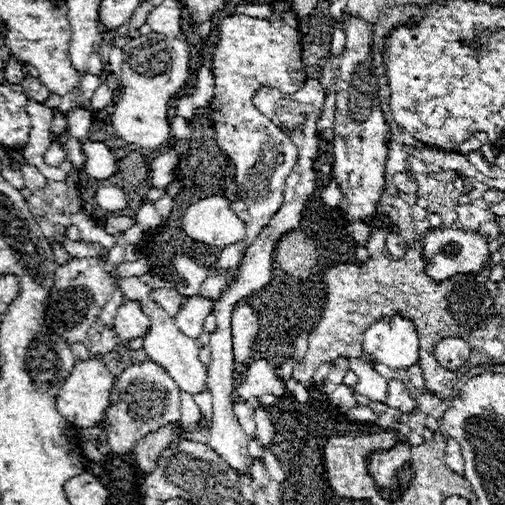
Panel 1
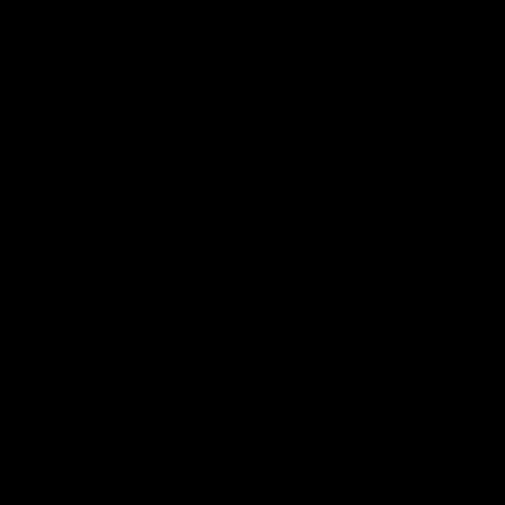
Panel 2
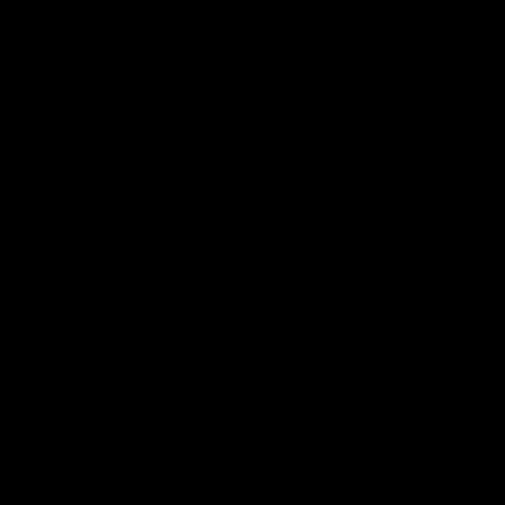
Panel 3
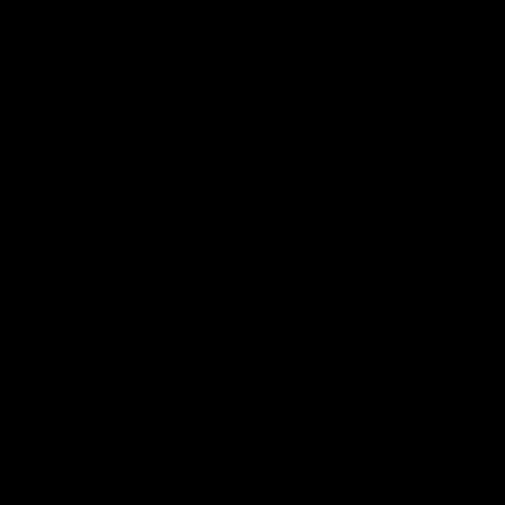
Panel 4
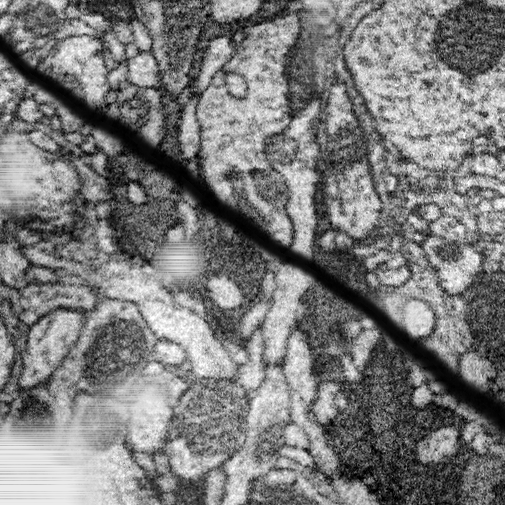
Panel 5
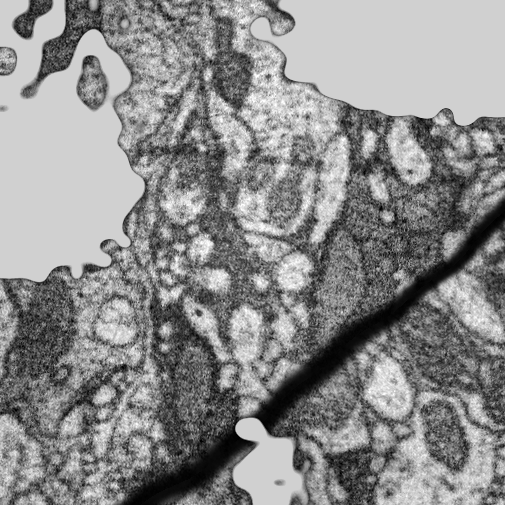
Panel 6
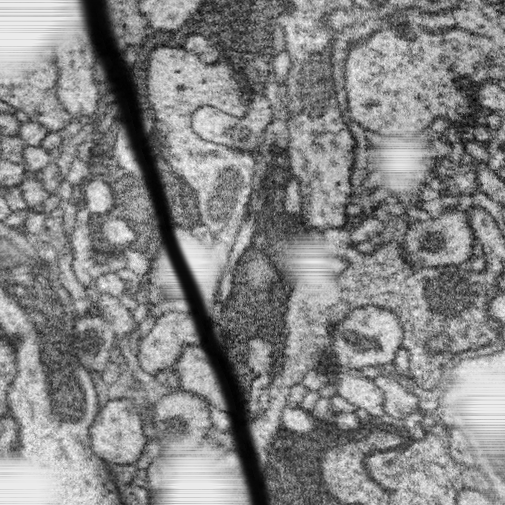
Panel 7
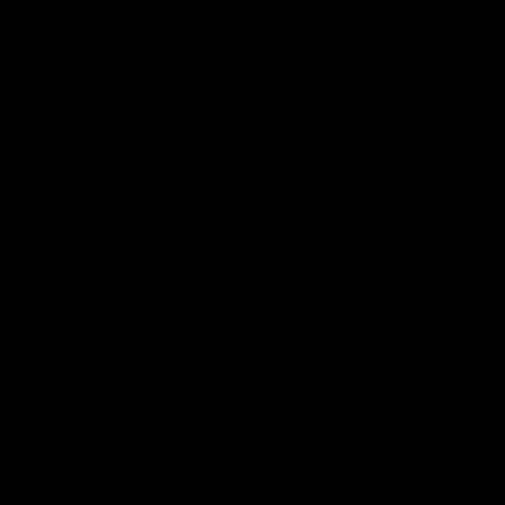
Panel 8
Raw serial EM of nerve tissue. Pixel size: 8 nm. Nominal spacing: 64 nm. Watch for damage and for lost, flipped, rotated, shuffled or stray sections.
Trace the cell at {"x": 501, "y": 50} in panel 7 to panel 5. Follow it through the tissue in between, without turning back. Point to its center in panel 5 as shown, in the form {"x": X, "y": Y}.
{"x": 432, "y": 62}

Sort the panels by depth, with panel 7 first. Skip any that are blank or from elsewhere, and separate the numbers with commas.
7, 1, 5, 6

